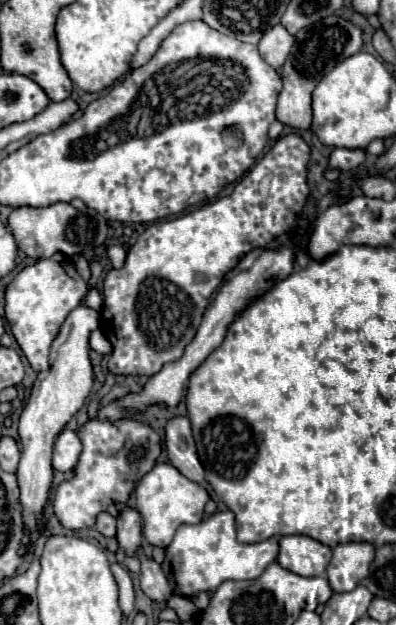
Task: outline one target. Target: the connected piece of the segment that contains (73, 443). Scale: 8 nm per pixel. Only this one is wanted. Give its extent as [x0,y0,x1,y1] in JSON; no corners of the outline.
[52,430,82,472]

